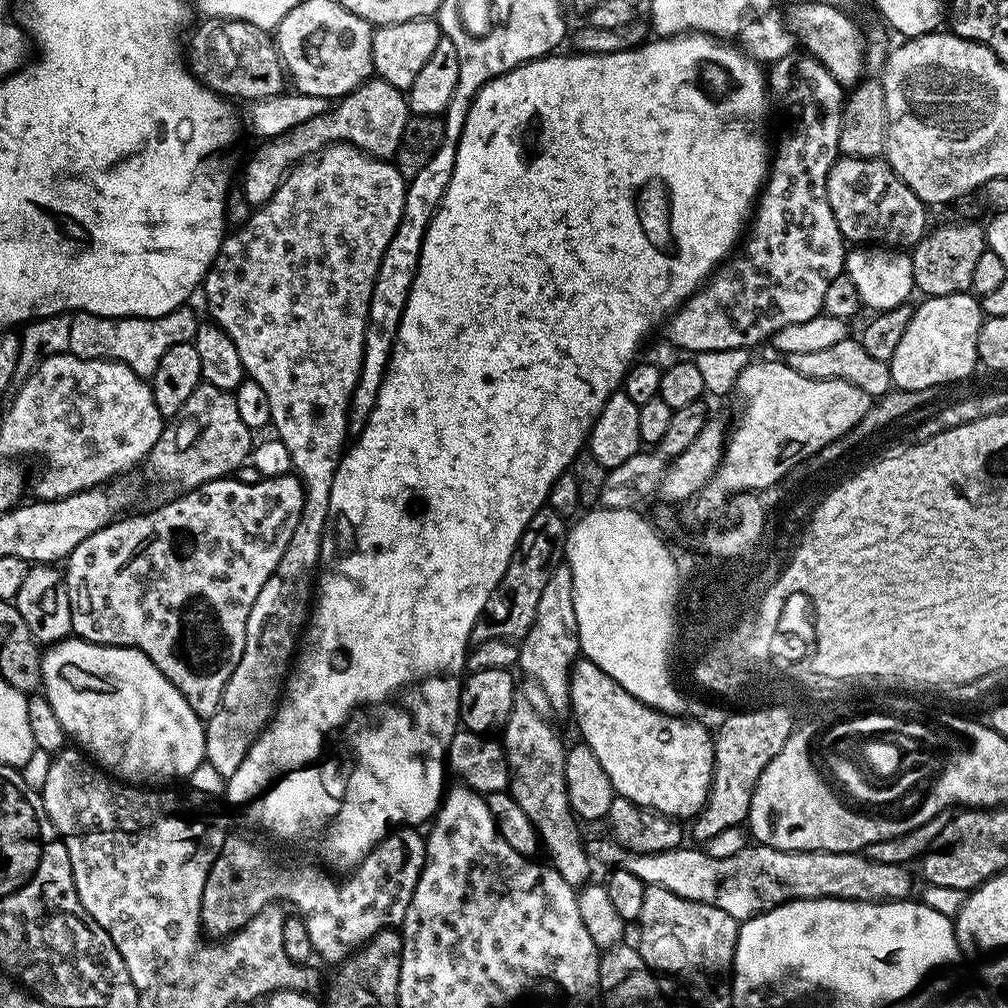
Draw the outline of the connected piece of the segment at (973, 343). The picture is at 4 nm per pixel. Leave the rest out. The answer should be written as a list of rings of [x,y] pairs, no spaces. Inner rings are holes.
[[[971,291],[929,296],[915,305],[902,340],[890,361],[892,382],[899,391],[935,390],[939,384],[964,380],[978,368],[978,334],[982,323],[980,301]]]

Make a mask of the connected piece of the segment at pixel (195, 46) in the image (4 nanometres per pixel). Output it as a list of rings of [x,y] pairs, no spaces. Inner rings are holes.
[[[208,18],[192,36],[190,71],[201,84],[225,98],[237,96],[245,102],[264,100],[285,91],[286,73],[273,37],[265,29],[244,20]]]

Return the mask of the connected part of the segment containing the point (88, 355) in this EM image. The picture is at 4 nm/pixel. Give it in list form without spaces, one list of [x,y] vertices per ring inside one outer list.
[[[181,306],[175,308],[170,314],[159,316],[158,318],[125,316],[117,320],[111,316],[95,316],[92,312],[76,312],[69,319],[73,320],[68,324],[68,344],[66,344],[66,348],[67,351],[78,358],[86,358],[87,360],[117,360],[126,366],[130,366],[130,370],[134,370],[134,374],[150,378],[158,370],[158,362],[162,362],[162,354],[166,354],[166,350],[170,350],[170,346],[190,344],[195,341],[198,321],[196,321],[196,316],[190,309],[191,307]]]

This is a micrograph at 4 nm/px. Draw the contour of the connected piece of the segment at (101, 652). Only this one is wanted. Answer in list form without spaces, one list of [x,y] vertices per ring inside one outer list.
[[[69,638],[59,641],[47,649],[43,653],[41,659],[41,678],[43,680],[42,695],[50,702],[50,706],[54,706],[54,714],[58,714],[58,722],[62,722],[65,733],[69,737],[72,736],[77,745],[82,746],[83,751],[95,763],[99,764],[105,772],[111,774],[115,779],[123,782],[128,786],[160,786],[163,780],[184,780],[187,781],[194,774],[194,770],[198,770],[198,766],[205,763],[204,758],[204,730],[205,725],[202,723],[201,717],[194,714],[194,710],[186,702],[184,697],[176,687],[163,676],[158,670],[158,666],[154,666],[154,662],[150,662],[150,658],[146,658],[146,654],[142,654],[137,648],[111,648],[108,644],[92,644],[88,640],[79,638]]]

